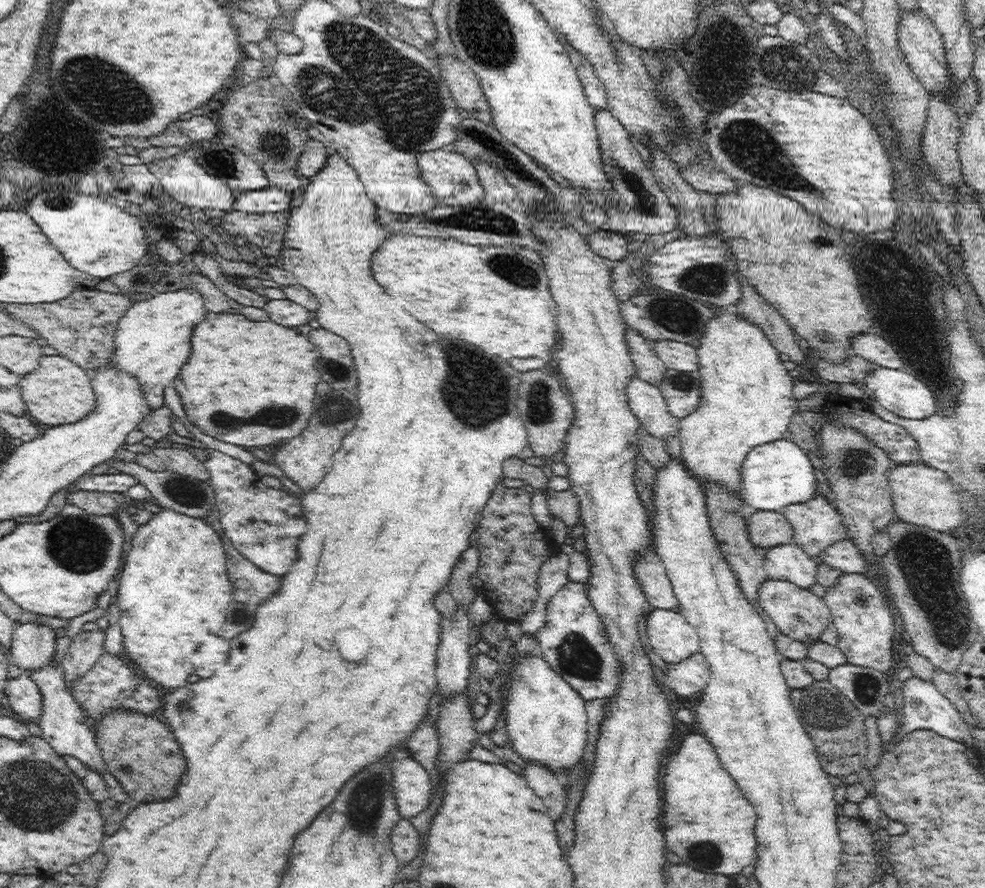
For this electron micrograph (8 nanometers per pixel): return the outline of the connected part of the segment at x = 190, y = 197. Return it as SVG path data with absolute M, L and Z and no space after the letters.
M190 154L160 158L160 160L148 162L146 166L158 178L162 190L169 194L170 197L175 198L178 203L188 204L189 208L192 208L192 206L198 206L198 208L222 208L222 210L232 208L232 194L230 194L228 186L220 178L211 176L205 168L200 166L198 160Z

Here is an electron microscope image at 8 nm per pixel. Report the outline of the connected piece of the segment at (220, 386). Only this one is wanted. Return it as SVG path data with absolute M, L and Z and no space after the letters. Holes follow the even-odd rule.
M209 312L194 330L192 356L173 385L180 394L187 418L206 434L242 447L265 447L278 440L296 438L308 426L320 382L318 360L322 354L320 347L312 342L308 323L294 332L282 324L250 322L246 318L242 314ZM212 394L218 402L212 402ZM262 408L268 408L268 412L258 418ZM216 410L224 410L246 422L236 422L230 432L222 432L224 422L214 420Z

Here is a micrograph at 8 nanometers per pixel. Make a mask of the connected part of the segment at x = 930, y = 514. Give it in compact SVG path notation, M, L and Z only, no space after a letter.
M920 462L900 465L896 466L896 468L890 468L886 476L886 482L890 487L893 510L897 516L897 520L941 533L954 533L958 528L961 528L964 509L960 505L960 493L952 487L952 483L948 481L948 477L942 471L930 468L928 465Z

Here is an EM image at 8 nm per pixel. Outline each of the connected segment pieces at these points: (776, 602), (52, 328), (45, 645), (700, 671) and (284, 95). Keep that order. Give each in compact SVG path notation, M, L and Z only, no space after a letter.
M768 579L760 589L760 606L774 621L782 635L794 638L810 646L819 642L828 626L834 624L834 616L825 598L815 596L809 589L778 579Z
M89 287L72 292L72 296L53 303L38 304L7 304L3 305L8 312L18 320L27 322L36 328L43 336L44 342L60 352L62 357L70 359L87 374L96 366L106 364L115 356L116 335L120 321L126 316L129 308L134 306L134 300L120 293L100 291Z
M38 623L17 625L13 632L10 663L24 670L24 674L36 674L53 664L55 630Z
M702 652L696 653L690 660L684 660L682 666L667 665L666 688L679 696L689 697L701 693L706 688L711 676L711 667L708 665Z
M276 76L247 84L238 89L222 112L224 129L233 146L237 147L262 168L270 186L280 187L292 197L301 185L296 172L296 162L309 138L308 120L303 116L300 105Z

